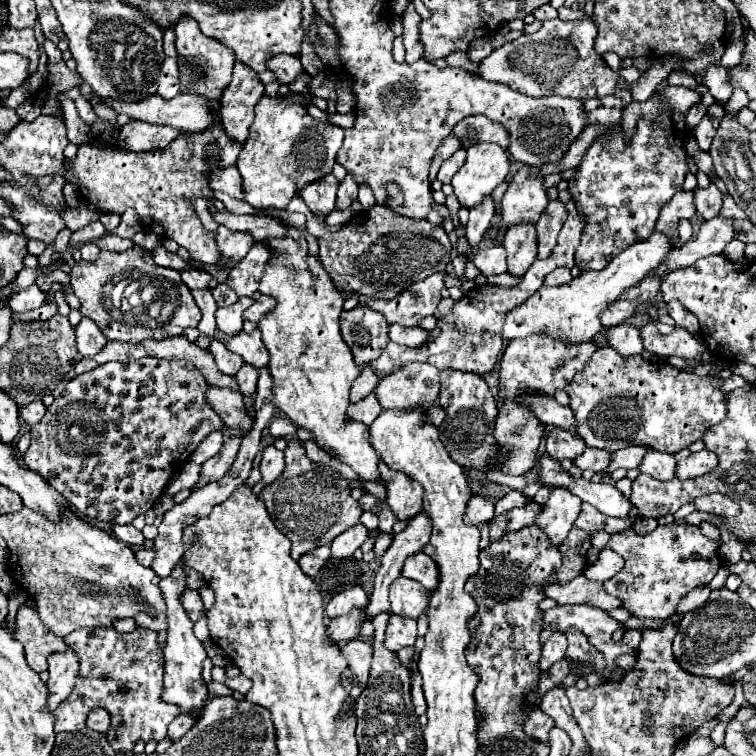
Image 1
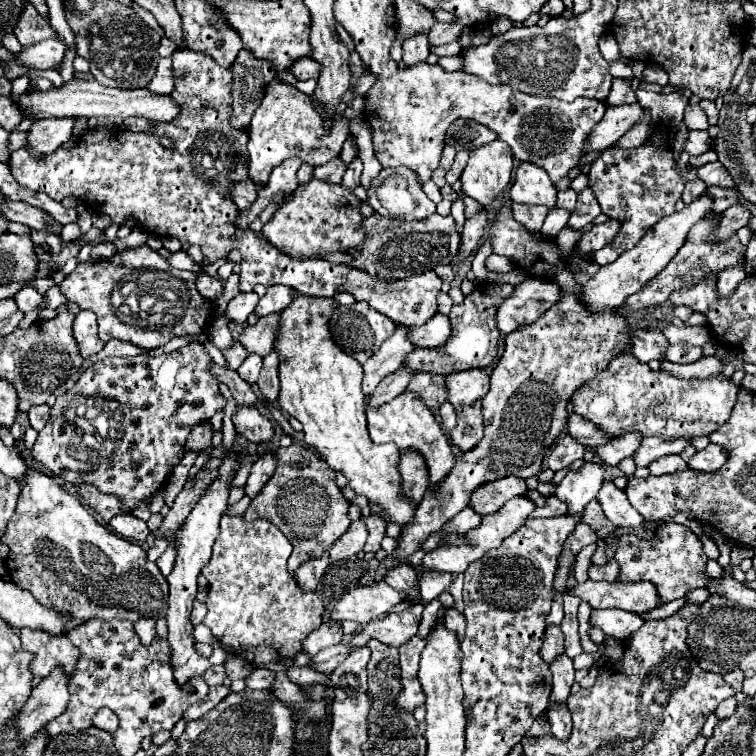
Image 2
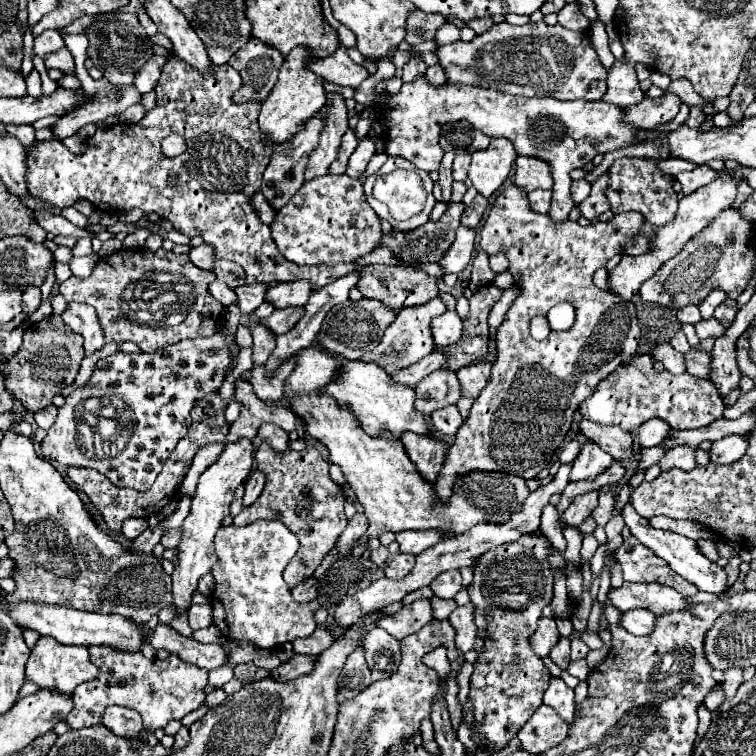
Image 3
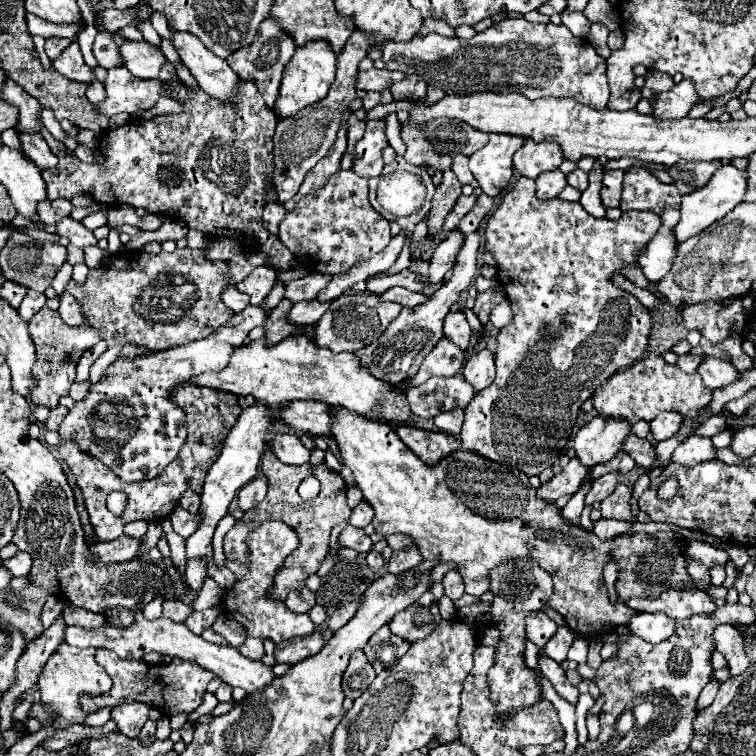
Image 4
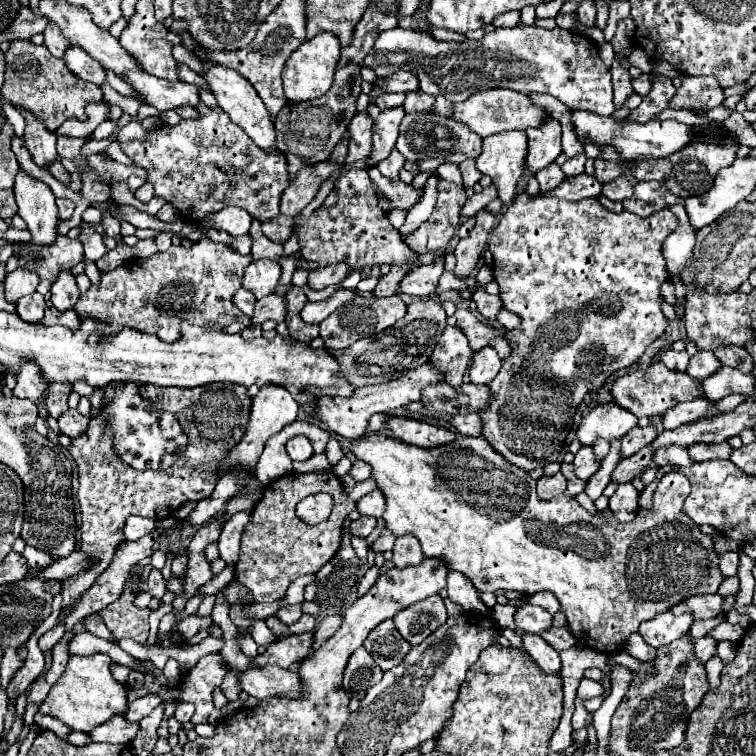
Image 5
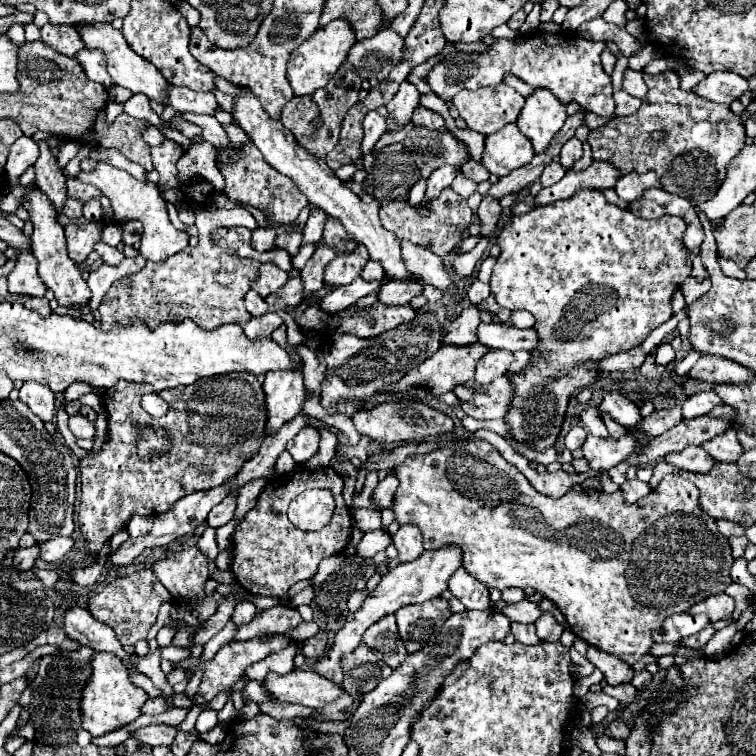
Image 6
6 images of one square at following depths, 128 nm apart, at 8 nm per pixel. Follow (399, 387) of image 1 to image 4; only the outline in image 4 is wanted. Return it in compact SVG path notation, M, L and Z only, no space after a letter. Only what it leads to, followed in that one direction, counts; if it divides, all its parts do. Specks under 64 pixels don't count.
M464 376L456 378L432 378L424 384L408 390L408 402L412 414L420 418L434 418L440 412L454 410L456 406L466 408L474 398L474 386L464 380Z

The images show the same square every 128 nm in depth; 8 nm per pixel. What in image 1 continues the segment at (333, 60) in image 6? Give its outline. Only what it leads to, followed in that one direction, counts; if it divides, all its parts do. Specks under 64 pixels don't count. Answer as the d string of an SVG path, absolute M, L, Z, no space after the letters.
M264 94L256 104L256 118L236 164L244 180L244 200L258 210L270 206L284 210L296 190L332 172L342 140L340 126L312 118L304 104Z

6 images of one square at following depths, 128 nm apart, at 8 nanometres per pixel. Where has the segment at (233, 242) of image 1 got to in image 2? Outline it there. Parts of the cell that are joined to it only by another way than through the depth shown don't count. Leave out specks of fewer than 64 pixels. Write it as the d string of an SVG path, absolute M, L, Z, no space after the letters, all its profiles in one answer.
M292 156L272 170L268 184L262 184L258 188L256 204L252 204L248 212L244 210L240 212L242 228L252 228L254 232L262 230L262 226L274 216L274 212L286 200L286 196L298 188L296 172L300 166L302 166L302 160L298 156Z

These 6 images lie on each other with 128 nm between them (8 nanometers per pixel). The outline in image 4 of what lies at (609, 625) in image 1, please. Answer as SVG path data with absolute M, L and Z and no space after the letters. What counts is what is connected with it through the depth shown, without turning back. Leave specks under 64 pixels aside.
M642 612L640 616L632 618L632 624L628 628L632 634L640 636L642 640L646 640L650 644L660 644L672 636L672 632L676 628L676 620L668 618L666 614Z

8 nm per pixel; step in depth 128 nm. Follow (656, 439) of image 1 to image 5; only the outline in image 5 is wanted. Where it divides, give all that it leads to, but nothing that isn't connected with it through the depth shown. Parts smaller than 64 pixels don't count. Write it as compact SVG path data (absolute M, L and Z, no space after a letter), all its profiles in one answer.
M652 362L642 370L636 370L632 374L620 376L612 384L612 396L614 396L616 404L620 404L622 408L630 410L638 418L642 418L642 416L658 416L658 414L664 414L668 408L676 406L678 402L700 398L698 384L700 382L692 380L686 372L674 372L674 370L668 370L662 362Z

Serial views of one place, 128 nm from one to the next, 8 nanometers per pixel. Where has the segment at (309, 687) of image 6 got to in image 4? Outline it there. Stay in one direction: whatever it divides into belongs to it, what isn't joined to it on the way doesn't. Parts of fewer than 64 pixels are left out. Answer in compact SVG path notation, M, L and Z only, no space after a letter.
M136 614L136 620L132 626L128 626L126 630L118 630L112 628L110 624L106 624L102 630L86 630L80 626L68 626L66 628L66 642L70 646L78 646L78 648L108 648L112 652L116 652L120 658L124 660L140 660L144 658L148 652L160 652L160 654L170 654L182 660L192 660L198 662L202 668L208 668L210 672L214 672L218 678L222 678L226 684L230 684L232 688L242 688L248 694L264 690L268 684L272 684L276 680L276 674L272 672L272 666L266 666L262 660L250 660L246 656L242 656L236 648L232 646L216 646L206 642L202 636L196 636L194 632L190 632L184 624L176 624L168 618L158 618L158 620L146 620L144 616Z

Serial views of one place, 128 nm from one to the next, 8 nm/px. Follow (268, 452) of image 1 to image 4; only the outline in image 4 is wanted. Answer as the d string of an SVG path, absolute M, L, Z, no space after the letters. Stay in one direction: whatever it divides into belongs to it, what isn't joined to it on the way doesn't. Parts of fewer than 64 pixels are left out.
M258 472L256 480L248 482L240 492L238 492L238 506L242 512L256 508L266 496L266 476L262 472Z

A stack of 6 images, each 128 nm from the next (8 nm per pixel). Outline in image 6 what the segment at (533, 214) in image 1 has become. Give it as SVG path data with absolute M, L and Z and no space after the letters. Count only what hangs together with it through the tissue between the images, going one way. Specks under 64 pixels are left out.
M534 88L526 98L526 106L522 108L516 124L520 132L532 140L534 152L540 154L562 128L566 116L566 104L562 104L548 88Z

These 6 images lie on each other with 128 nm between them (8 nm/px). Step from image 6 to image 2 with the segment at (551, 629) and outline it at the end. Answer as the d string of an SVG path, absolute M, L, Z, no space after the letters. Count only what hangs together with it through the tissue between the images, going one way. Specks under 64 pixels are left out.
M560 654L558 658L552 660L550 670L552 670L552 676L554 676L550 702L566 702L566 698L570 694L570 686L574 684L572 658L568 658L566 654Z

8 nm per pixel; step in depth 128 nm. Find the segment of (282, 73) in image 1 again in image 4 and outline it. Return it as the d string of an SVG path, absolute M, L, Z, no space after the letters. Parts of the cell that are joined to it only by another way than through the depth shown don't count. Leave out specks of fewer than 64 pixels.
M370 68L366 72L358 72L358 80L356 80L356 88L358 90L378 90L382 92L386 86L400 82L404 76L400 72L388 72L388 70L378 70L378 68Z

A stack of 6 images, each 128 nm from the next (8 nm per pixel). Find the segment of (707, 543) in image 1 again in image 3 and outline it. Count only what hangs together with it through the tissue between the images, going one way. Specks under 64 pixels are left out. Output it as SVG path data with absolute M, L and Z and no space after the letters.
M632 536L624 540L616 550L616 560L622 566L624 582L658 582L674 588L682 596L698 594L698 588L694 584L688 584L682 576L672 572L664 560L660 560Z

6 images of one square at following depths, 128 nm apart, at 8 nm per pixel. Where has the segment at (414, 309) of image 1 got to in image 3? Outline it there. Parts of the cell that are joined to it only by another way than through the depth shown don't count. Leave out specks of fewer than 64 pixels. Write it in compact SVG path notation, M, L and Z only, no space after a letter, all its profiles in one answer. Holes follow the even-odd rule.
M168 58L168 62L162 68L160 82L156 86L156 106L136 124L114 124L110 128L98 128L94 136L86 140L86 152L82 156L72 154L62 142L50 140L50 142L36 142L32 148L26 148L28 156L28 188L32 188L32 196L40 198L56 208L68 208L74 206L76 200L86 198L90 200L98 210L104 212L116 212L122 214L132 208L140 208L144 214L158 214L160 218L166 218L172 222L172 226L186 234L196 236L200 234L204 242L212 244L216 248L216 258L226 258L232 262L238 262L246 270L246 284L254 282L292 282L292 280L312 280L312 288L322 288L324 284L336 280L336 276L344 276L352 270L362 270L364 276L358 284L358 290L366 298L382 300L386 306L400 310L404 306L418 306L428 300L432 300L438 294L436 278L428 276L422 270L416 268L404 268L404 266L352 266L352 264L336 264L332 268L320 268L320 266L296 266L284 256L280 256L270 228L260 222L258 212L252 208L250 200L260 190L262 172L268 166L270 154L274 144L268 144L268 140L262 140L258 116L262 102L244 102L236 104L232 100L232 94L242 88L240 74L228 66L216 66L216 72L212 76L200 76L194 68L188 68L178 58ZM168 134L180 134L188 142L188 150L176 158L166 158L160 150L160 142Z

